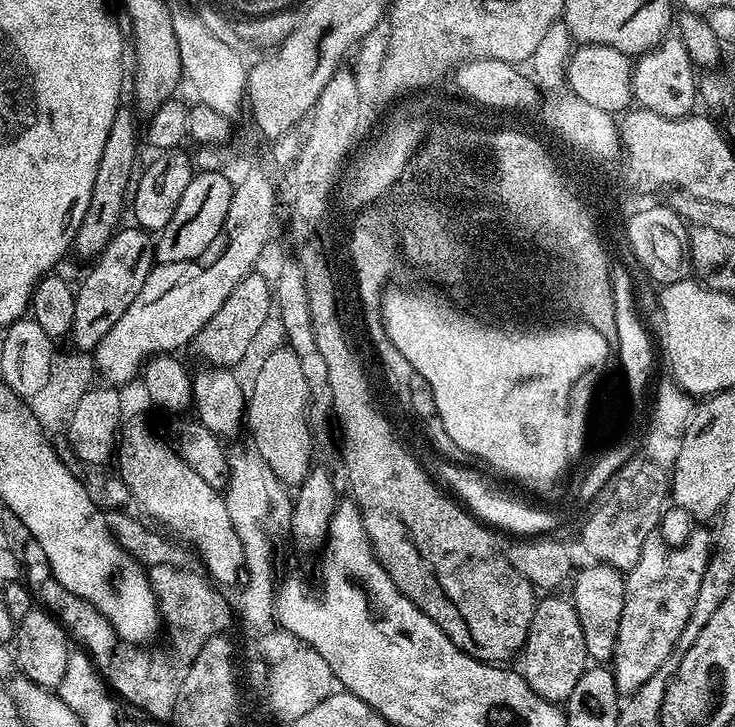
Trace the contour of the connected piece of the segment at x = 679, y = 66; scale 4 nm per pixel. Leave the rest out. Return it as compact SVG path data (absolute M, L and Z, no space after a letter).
M665 38L644 53L632 66L632 98L639 107L650 110L654 114L662 114L662 118L682 118L693 115L695 104L698 104L697 69L687 54L686 46L680 38Z

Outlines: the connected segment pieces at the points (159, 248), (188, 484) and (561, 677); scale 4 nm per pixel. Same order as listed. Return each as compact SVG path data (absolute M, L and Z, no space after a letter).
M200 170L193 175L190 186L186 186L178 202L178 210L174 210L174 218L170 218L155 237L156 264L198 259L217 237L228 217L234 187L233 181L228 181L222 173L220 170Z
M142 421L127 424L118 436L119 483L128 487L129 494L154 519L161 520L169 528L169 533L177 532L188 543L185 545L195 549L207 575L217 585L239 585L244 572L244 547L230 522L230 514L226 514L223 495L214 486L209 486L206 478L194 474L175 447L155 436Z
M548 594L537 599L536 609L530 622L530 630L526 634L524 647L518 653L518 671L522 678L538 694L538 698L546 698L546 702L563 705L574 694L574 686L578 686L578 678L582 678L584 669L589 667L590 657L586 650L586 638L582 638L582 626L578 622L578 614L571 599L564 600L560 594Z

